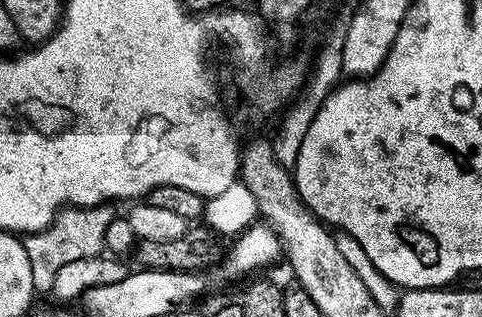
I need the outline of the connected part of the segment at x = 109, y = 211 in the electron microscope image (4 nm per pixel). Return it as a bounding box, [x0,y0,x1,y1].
[23,203,118,291]

